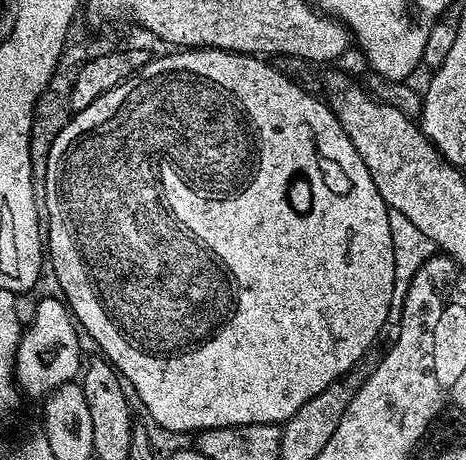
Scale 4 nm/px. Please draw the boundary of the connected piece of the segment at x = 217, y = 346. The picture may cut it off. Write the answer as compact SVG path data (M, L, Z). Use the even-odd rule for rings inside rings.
M186 49L169 51L166 57L154 56L142 69L138 69L132 77L128 77L122 85L108 89L95 103L85 109L78 109L70 116L69 122L59 131L59 139L55 139L55 147L51 147L51 155L47 159L47 179L43 194L43 213L47 218L47 261L53 264L53 273L57 276L60 296L69 306L78 326L89 332L89 337L98 345L106 361L121 374L128 388L137 392L139 400L145 404L147 412L153 416L157 425L170 429L173 433L196 434L202 429L218 429L232 425L250 425L251 423L267 423L276 425L284 423L307 403L307 399L315 399L319 391L331 387L338 379L354 368L353 365L373 345L373 340L381 333L381 328L389 325L388 309L391 307L392 289L395 287L395 251L392 250L390 224L388 223L389 206L383 195L375 187L375 179L371 179L371 171L367 171L367 163L359 159L359 151L355 151L355 143L343 131L339 119L324 100L301 90L285 74L279 72L273 63L257 55L248 53L228 53L222 49ZM117 149L117 157L125 157L125 209L117 209L117 185L109 185L109 177L113 173L121 173L121 169L109 169L109 173L97 173L97 161L105 161L105 153L113 153Z

